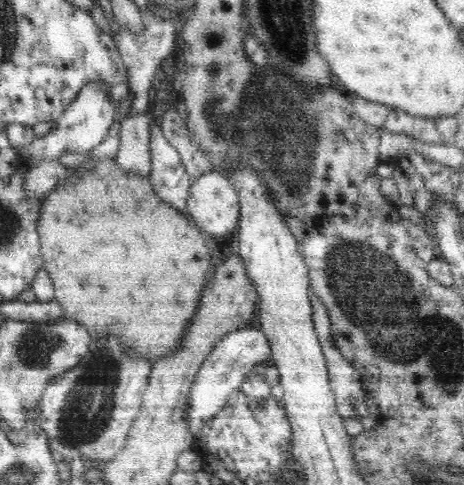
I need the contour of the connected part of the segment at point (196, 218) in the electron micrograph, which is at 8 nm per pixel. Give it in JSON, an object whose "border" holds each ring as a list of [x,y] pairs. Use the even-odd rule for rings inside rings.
{"border":[[[216,169],[194,179],[184,213],[195,222],[201,231],[214,236],[226,236],[238,228],[241,215],[239,204],[238,193],[230,178],[223,171]]]}

